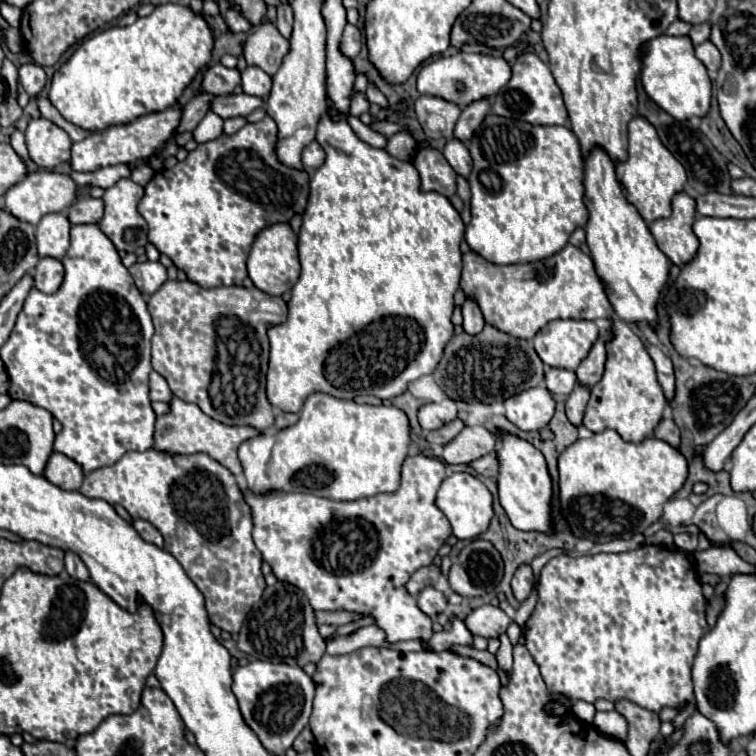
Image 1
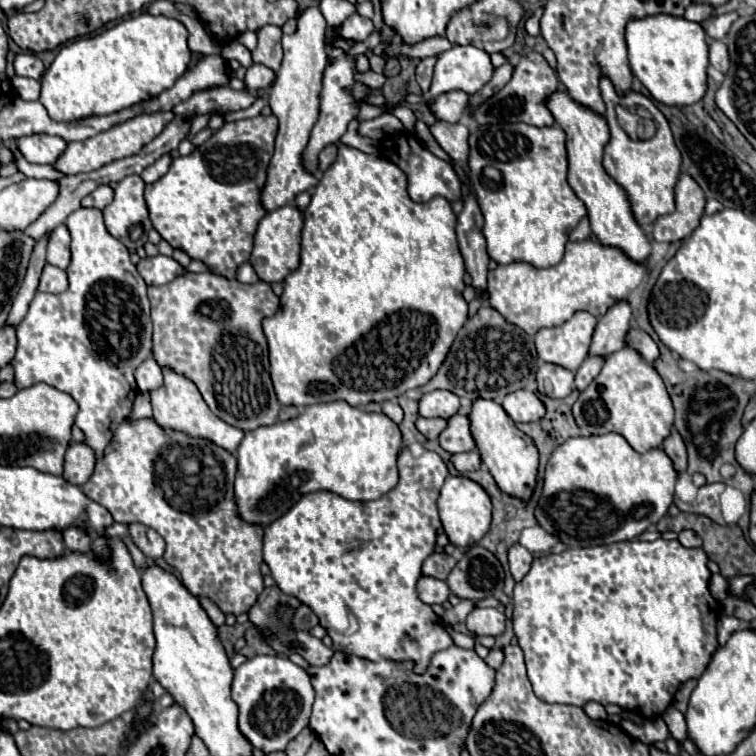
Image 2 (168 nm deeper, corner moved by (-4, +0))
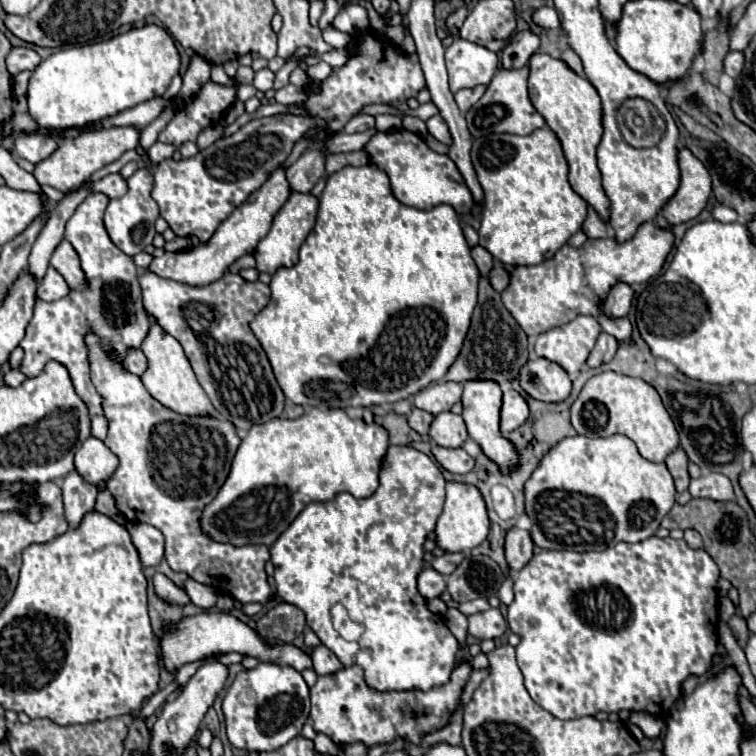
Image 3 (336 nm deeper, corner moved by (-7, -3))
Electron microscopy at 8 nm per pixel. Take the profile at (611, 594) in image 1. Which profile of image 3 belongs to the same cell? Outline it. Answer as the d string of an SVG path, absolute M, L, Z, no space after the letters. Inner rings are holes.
M650 536L648 540L636 544L618 542L616 546L606 548L602 552L584 552L584 554L542 550L518 572L514 582L514 602L508 606L508 626L514 634L520 636L520 644L516 646L516 660L524 674L524 686L528 694L536 704L540 704L544 710L548 710L550 714L562 720L594 716L596 712L620 712L620 710L650 712L654 716L668 714L668 710L680 696L682 682L688 676L702 676L712 666L712 658L716 654L716 644L718 644L718 638L714 640L714 620L718 624L718 612L716 612L718 578L720 578L718 566L706 554L706 550L694 550L684 540L674 540L670 536L668 538Z

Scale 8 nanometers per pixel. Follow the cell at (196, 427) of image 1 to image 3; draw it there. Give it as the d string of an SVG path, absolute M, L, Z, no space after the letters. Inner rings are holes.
M148 316L148 320L150 320L150 330L146 334L146 340L140 346L148 358L148 368L140 376L142 384L160 404L168 406L174 412L190 414L190 416L196 416L196 414L210 414L212 416L214 406L210 404L210 398L206 396L206 392L202 392L202 386L198 384L182 346L178 344L178 340L174 340L174 336L170 336L158 324L158 320L154 320L154 316Z

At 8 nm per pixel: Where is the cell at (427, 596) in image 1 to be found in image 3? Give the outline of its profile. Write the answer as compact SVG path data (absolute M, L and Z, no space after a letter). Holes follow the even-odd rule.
M432 566L422 568L422 572L418 574L418 592L430 600L440 596L446 590L446 580L440 572L436 572Z

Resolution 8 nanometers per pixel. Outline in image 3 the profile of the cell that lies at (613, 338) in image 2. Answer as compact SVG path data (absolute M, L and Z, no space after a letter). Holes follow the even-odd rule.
M626 282L614 284L606 296L606 314L612 318L626 316L632 306L632 296L634 296L634 292Z

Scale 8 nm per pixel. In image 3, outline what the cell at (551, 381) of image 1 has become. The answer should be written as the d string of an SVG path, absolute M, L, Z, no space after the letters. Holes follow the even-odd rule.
M546 358L528 360L518 372L518 380L528 396L542 402L562 402L572 390L566 370Z

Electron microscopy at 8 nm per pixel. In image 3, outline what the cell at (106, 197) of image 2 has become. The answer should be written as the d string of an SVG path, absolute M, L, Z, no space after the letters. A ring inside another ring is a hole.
M118 172L116 174L108 174L108 176L104 176L104 178L100 178L98 182L92 184L94 192L102 192L108 198L120 198L120 196L124 196L126 188L128 188L128 184L126 184L126 180Z

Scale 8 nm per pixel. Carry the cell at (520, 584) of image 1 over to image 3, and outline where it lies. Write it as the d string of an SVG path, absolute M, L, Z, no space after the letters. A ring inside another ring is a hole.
M510 528L506 532L506 560L510 564L512 572L518 572L520 568L524 568L528 564L528 560L532 558L532 550L534 550L534 542L530 538L530 534L522 528Z

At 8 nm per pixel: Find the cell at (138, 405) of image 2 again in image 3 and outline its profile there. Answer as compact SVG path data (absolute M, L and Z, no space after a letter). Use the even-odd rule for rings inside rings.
M94 416L92 418L92 436L104 440L106 432L108 432L108 420L104 416Z

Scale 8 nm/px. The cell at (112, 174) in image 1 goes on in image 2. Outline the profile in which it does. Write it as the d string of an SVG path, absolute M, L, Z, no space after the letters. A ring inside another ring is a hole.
M19 157L17 165L19 165L19 171L25 173L25 177L33 177L33 179L53 179L53 181L59 181L59 177L65 177L53 165L33 165L33 163L29 163L23 157Z

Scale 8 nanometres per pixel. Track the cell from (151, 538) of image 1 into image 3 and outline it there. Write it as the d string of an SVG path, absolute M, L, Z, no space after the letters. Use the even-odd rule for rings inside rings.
M128 522L126 530L130 532L134 546L138 548L142 564L158 566L160 560L164 558L164 534L150 524L138 524L138 522Z

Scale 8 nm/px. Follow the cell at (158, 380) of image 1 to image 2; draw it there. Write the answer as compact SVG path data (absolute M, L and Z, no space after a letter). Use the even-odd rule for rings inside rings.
M149 357L145 363L141 363L135 371L135 379L137 379L137 387L143 393L149 393L151 389L159 389L159 385L163 385L163 371L161 367L155 363L153 357Z

